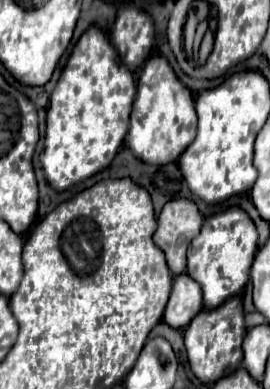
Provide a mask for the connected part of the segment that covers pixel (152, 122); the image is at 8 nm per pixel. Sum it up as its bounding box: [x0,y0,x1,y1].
[126,55,196,163]

